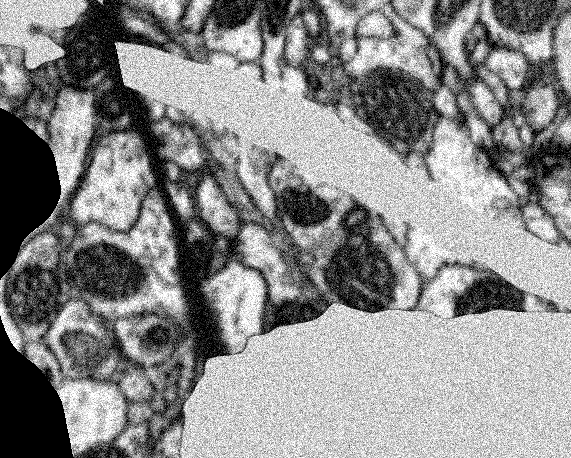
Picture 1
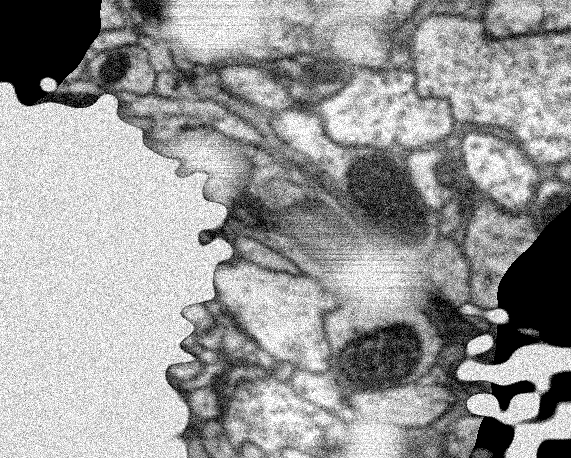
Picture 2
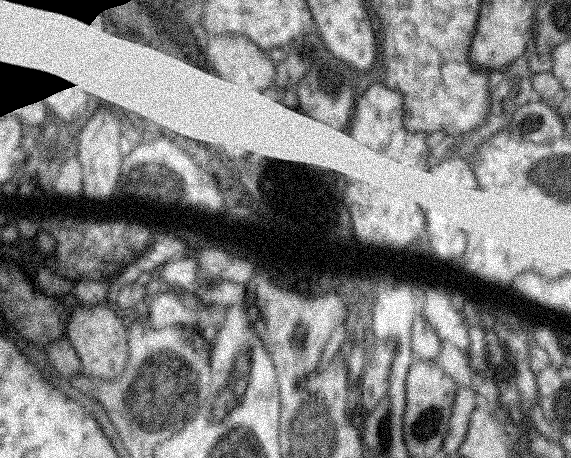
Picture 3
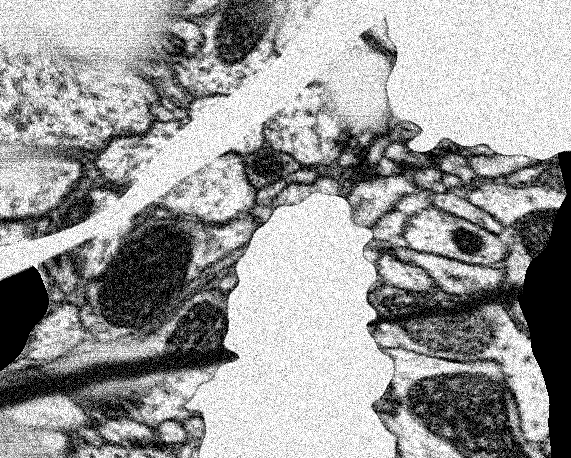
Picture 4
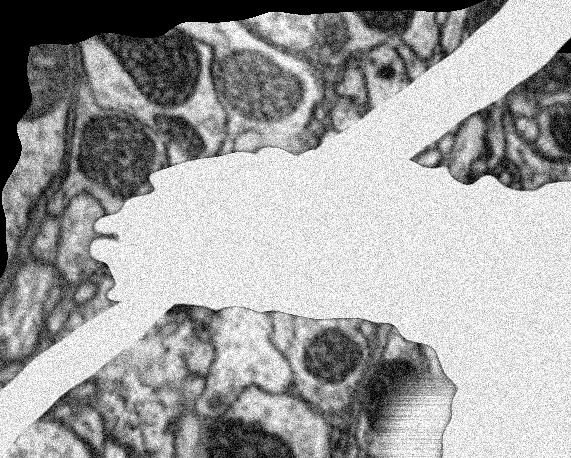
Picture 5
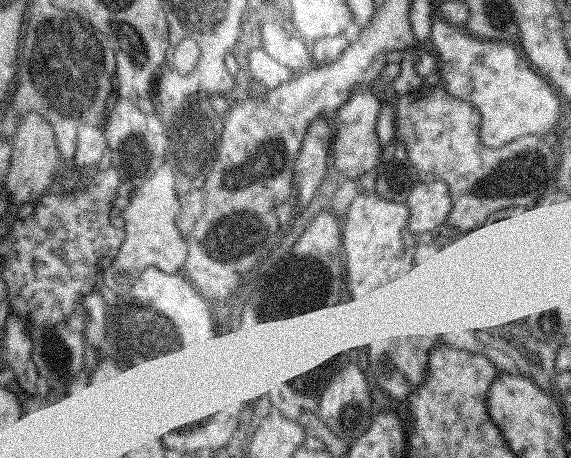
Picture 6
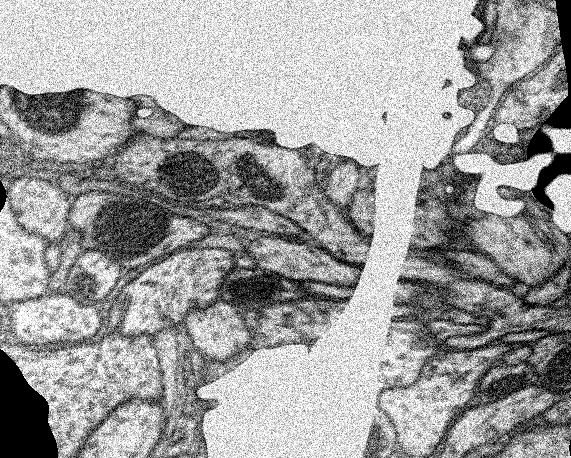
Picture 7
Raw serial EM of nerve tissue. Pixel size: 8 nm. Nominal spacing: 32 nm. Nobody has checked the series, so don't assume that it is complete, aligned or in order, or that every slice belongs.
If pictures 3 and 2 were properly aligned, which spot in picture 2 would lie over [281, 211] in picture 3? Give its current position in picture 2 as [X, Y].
[375, 221]

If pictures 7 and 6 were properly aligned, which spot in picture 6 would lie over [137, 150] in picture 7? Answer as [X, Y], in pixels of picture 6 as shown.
[197, 276]

